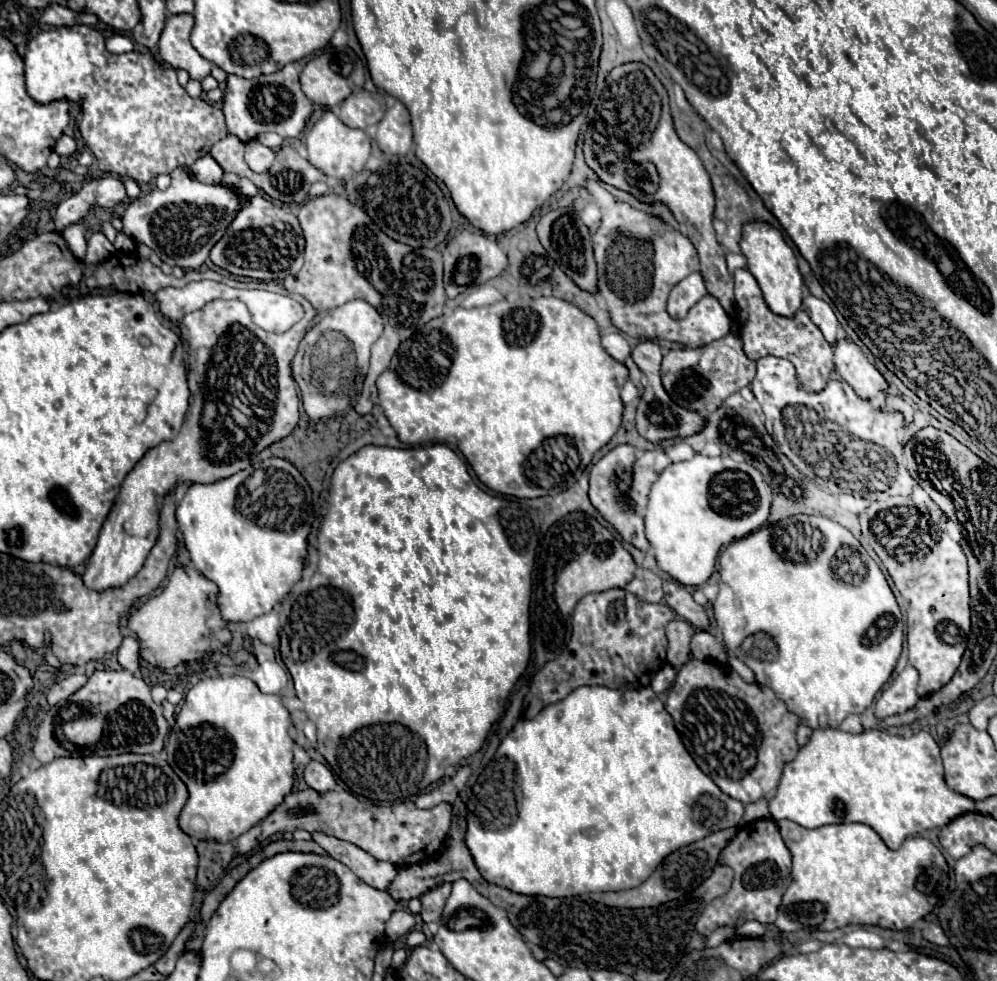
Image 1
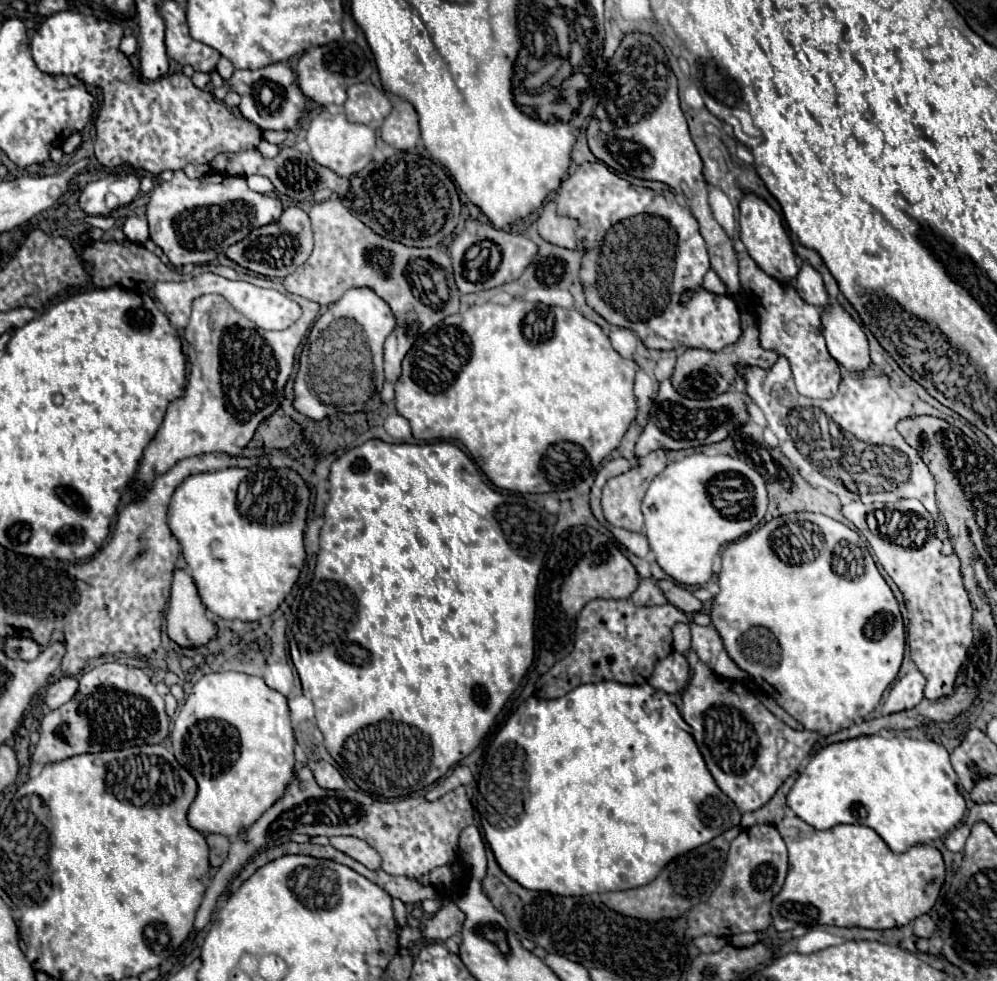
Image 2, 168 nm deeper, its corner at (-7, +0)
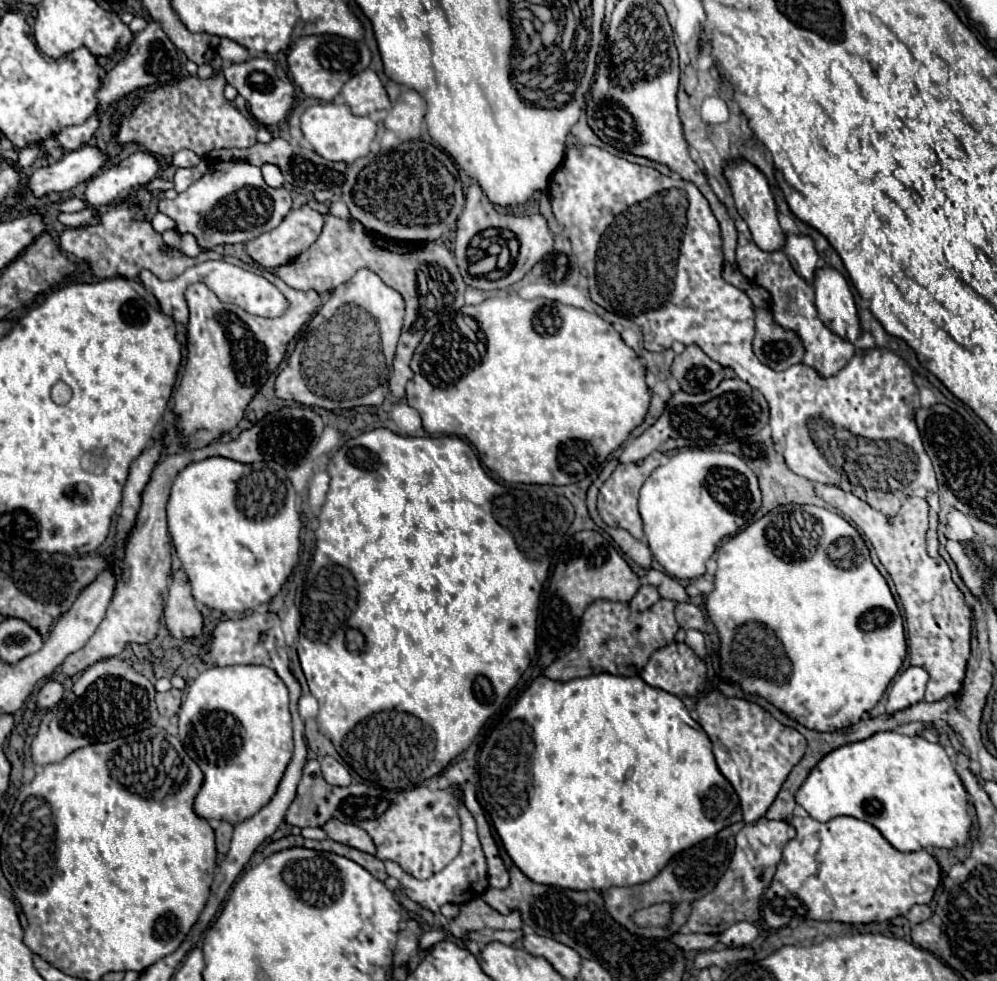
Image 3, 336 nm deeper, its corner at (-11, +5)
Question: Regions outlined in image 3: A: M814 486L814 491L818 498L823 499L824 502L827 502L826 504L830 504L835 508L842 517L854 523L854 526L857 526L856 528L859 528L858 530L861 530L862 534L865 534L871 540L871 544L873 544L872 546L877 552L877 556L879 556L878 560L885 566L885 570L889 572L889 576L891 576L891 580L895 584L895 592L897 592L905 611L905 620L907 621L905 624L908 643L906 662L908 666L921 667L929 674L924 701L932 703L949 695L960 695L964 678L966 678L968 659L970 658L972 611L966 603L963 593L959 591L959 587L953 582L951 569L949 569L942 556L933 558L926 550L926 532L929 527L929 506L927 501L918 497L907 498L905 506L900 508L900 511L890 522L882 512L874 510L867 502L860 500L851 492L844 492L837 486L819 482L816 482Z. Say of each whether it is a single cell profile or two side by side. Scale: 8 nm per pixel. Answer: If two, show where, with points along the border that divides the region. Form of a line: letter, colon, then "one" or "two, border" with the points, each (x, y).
A: one

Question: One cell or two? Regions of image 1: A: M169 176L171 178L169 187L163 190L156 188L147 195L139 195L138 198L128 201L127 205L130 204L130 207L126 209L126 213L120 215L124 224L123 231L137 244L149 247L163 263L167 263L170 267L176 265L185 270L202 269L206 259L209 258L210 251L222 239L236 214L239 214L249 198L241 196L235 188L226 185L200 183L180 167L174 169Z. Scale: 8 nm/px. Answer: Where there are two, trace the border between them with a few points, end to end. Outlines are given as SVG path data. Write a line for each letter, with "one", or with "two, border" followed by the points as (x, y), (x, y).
A: one

